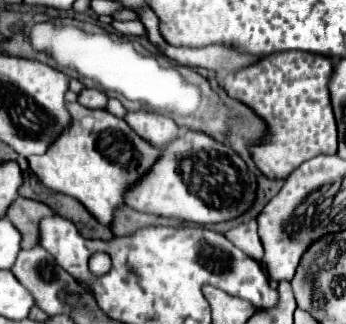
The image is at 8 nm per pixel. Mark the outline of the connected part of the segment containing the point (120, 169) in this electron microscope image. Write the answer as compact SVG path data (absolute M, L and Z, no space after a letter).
M68 104L68 110L72 110L72 130L48 154L28 158L30 170L46 188L80 200L100 224L112 226L116 212L126 206L126 192L152 170L160 150L142 140L122 118L108 110L90 110L82 104Z

